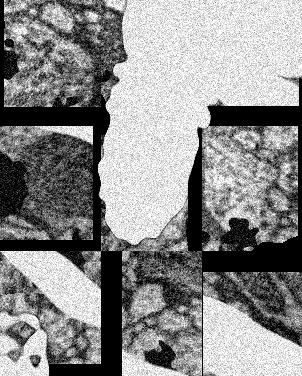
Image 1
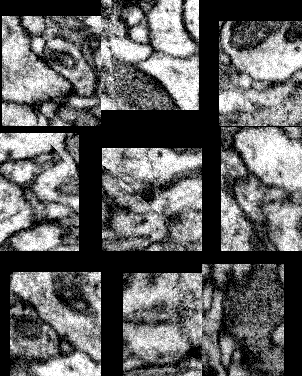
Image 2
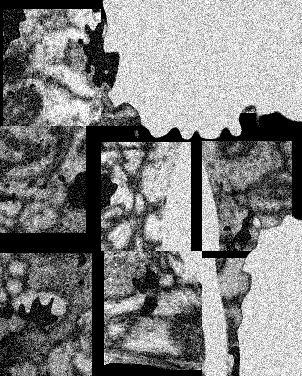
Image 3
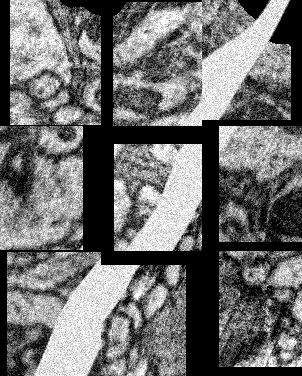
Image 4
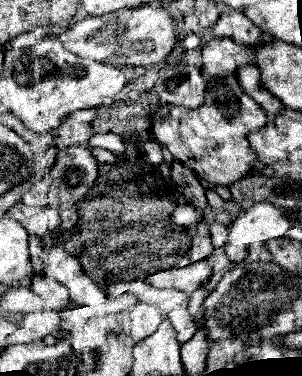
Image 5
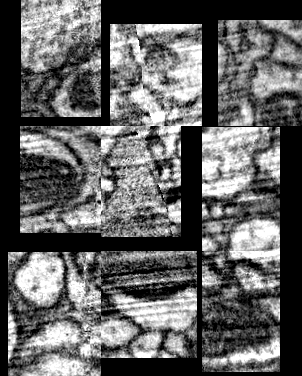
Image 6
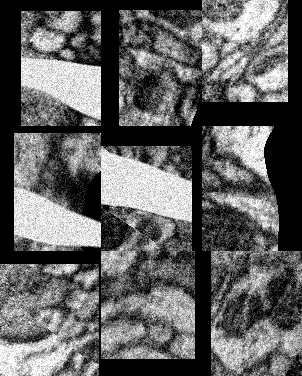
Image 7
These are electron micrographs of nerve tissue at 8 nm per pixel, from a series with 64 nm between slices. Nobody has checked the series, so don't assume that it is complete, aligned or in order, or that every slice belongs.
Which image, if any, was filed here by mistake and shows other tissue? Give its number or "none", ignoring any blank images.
1

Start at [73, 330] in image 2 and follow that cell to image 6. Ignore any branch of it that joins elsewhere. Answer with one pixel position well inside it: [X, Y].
[216, 161]

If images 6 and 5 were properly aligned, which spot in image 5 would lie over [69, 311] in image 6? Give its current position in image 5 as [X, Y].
[31, 277]

